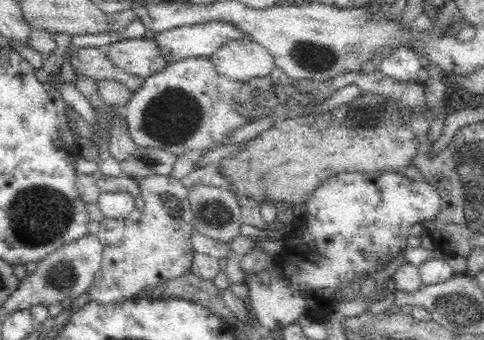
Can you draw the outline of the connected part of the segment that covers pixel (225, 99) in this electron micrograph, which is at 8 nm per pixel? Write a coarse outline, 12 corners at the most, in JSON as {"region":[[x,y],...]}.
{"region":[[187,57],[125,105],[136,147],[211,149],[273,87]]}

